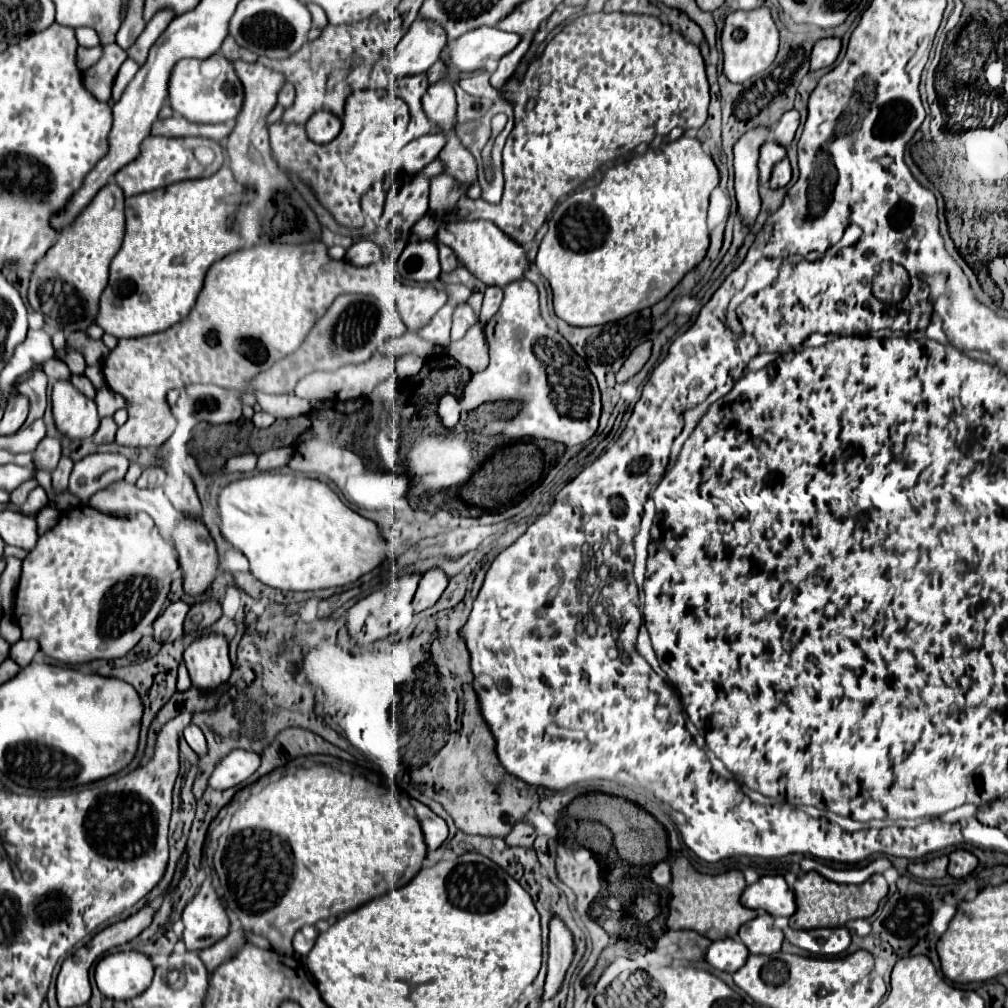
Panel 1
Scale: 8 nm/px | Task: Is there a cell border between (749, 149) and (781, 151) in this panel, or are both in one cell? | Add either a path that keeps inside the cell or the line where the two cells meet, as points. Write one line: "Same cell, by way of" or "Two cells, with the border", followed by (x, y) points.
Two cells, with the border (761, 186), (759, 182), (760, 174), (758, 169), (760, 149), (761, 146), (763, 146), (763, 144), (771, 137)

